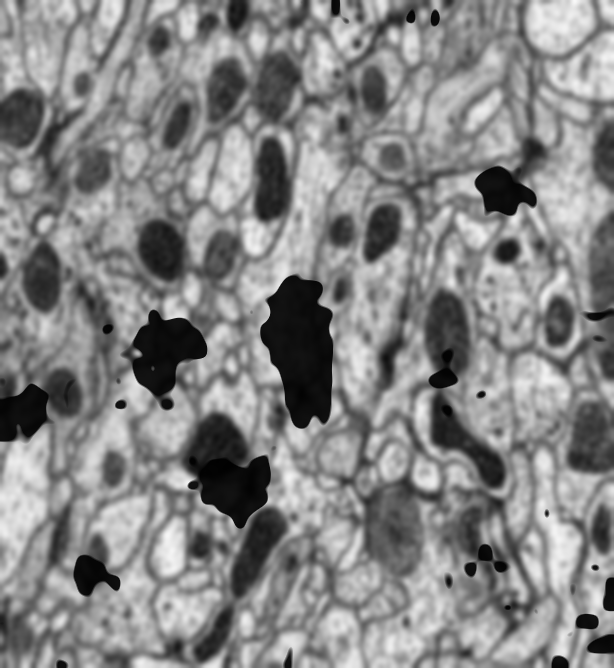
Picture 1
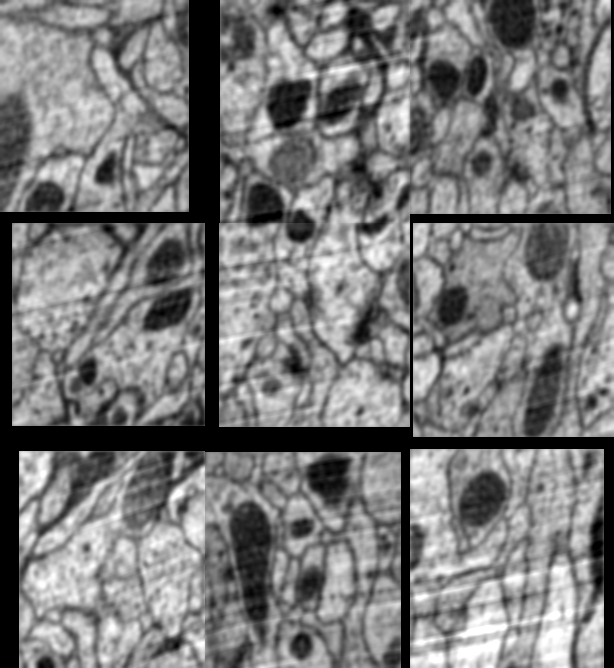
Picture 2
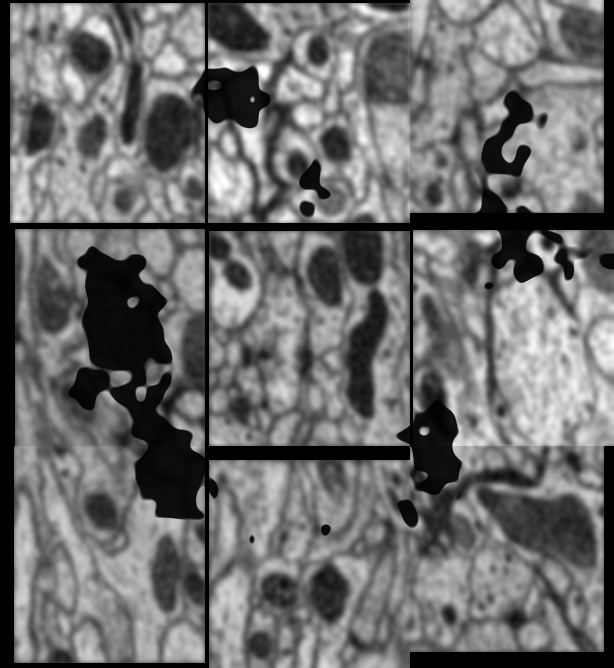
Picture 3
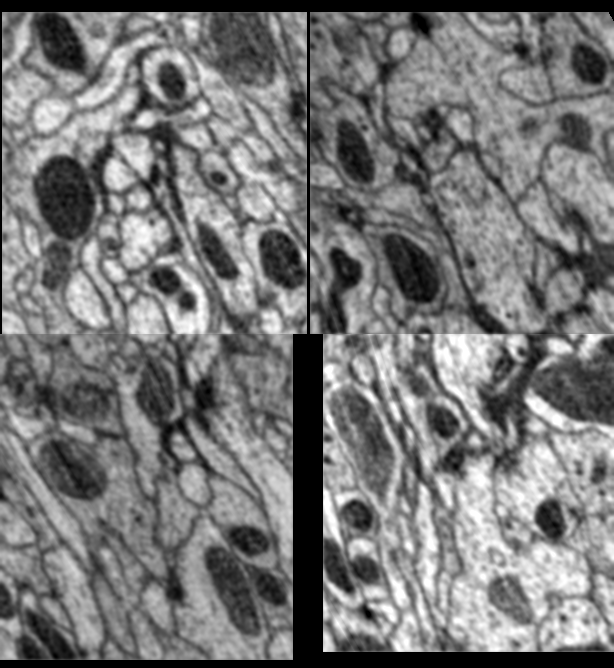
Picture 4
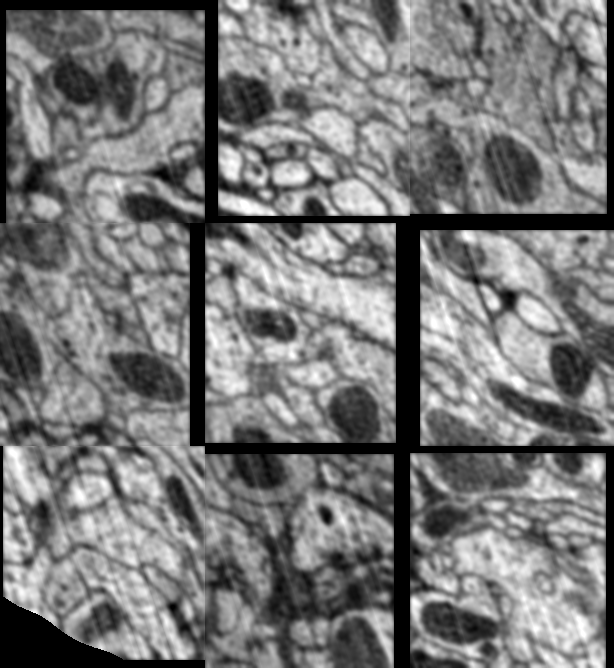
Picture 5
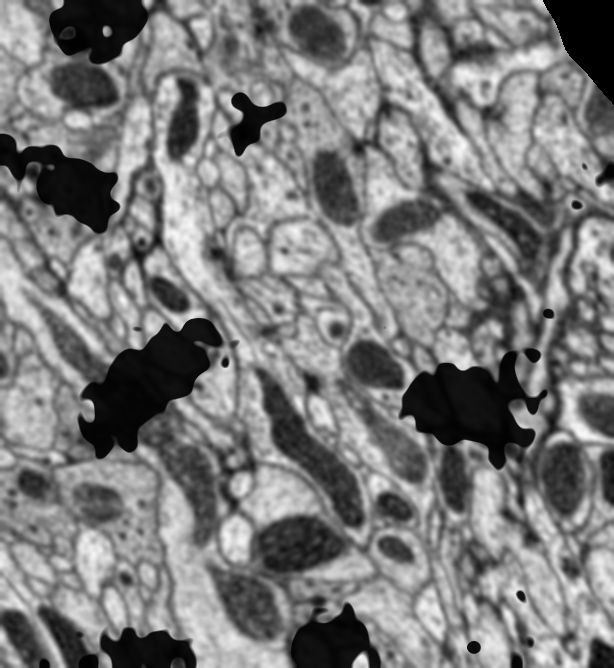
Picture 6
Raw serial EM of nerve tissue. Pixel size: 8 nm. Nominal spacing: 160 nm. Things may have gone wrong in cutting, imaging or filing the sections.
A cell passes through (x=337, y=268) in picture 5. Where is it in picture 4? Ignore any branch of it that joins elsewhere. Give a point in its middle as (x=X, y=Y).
(x=198, y=362)

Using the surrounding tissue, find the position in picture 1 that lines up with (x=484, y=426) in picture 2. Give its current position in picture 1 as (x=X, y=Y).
(x=97, y=343)

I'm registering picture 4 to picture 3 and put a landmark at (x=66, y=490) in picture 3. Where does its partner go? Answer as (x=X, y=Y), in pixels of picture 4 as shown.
(x=103, y=567)

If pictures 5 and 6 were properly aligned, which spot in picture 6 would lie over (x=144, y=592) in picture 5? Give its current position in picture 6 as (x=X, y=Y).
(x=555, y=152)

